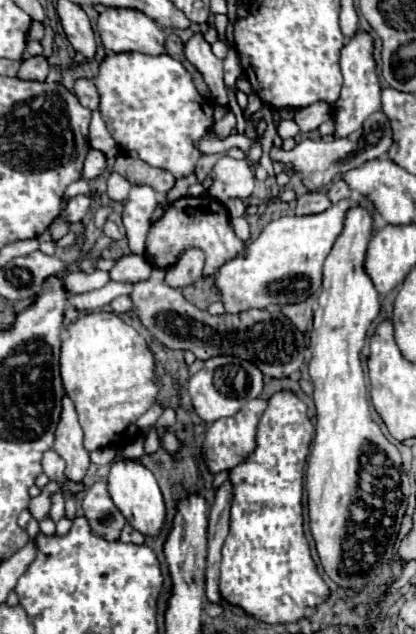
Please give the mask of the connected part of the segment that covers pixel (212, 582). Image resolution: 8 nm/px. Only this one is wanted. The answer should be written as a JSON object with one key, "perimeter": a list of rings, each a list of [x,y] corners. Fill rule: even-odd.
{"perimeter":[[[224,482],[216,492],[216,502],[208,516],[208,558],[206,558],[206,596],[210,602],[220,602],[218,576],[220,576],[220,550],[228,536],[232,484]]]}

